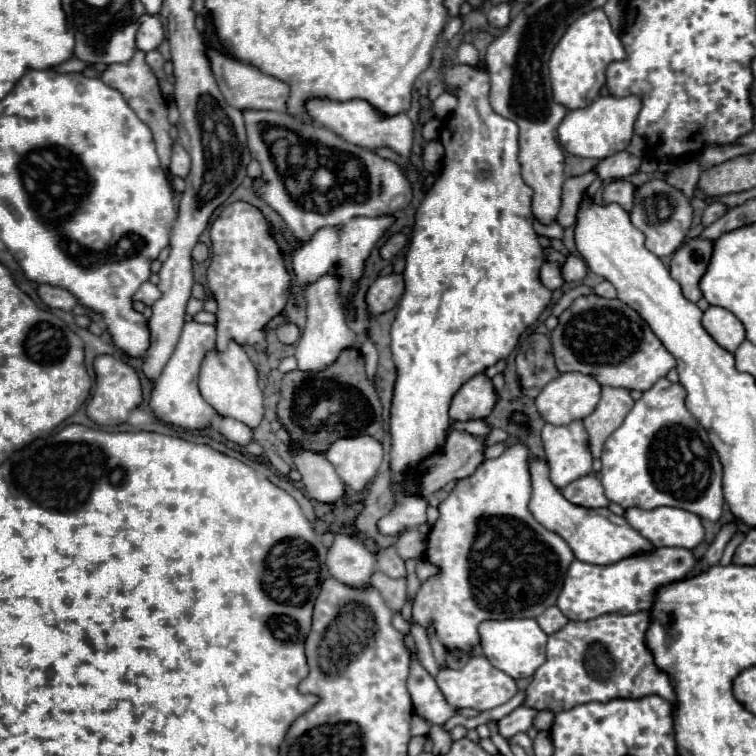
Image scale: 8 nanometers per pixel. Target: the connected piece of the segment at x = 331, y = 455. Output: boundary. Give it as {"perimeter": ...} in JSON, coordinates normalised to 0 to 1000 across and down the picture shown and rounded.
{"perimeter":[[[464,577],[443,582],[430,603],[462,646],[480,648],[507,611],[507,590],[493,577]]]}

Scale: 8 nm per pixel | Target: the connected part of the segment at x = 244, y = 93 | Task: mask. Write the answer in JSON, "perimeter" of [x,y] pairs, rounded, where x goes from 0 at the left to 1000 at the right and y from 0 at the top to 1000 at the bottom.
{"perimeter":[[[276,63],[274,66],[282,98],[287,103],[287,111],[295,122],[295,127],[300,130],[300,135],[316,146],[327,146],[327,143],[337,143],[337,146],[369,146],[369,148],[380,148],[380,132],[382,132],[382,111],[377,111],[374,106],[366,106],[361,101],[351,101],[343,90],[335,90],[332,85],[308,79],[300,71],[292,71],[290,66]]]}

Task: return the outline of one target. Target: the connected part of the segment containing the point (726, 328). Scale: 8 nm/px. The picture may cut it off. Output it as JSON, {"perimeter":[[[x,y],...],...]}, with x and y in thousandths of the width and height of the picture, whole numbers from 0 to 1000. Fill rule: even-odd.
{"perimeter":[[[938,405],[930,413],[930,431],[943,444],[943,450],[962,466],[972,466],[985,450],[985,434],[980,423],[975,423],[972,415],[959,407]]]}

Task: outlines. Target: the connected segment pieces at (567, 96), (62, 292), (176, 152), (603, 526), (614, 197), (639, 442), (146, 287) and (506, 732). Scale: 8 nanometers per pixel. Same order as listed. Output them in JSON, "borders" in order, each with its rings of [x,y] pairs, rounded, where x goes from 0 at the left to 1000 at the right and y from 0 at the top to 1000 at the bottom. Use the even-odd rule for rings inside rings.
{"borders":[[[[795,11],[782,13],[763,24],[745,45],[745,50],[737,56],[726,95],[729,95],[729,111],[731,111],[731,132],[737,138],[745,138],[747,143],[774,143],[774,138],[782,138],[792,119],[800,114],[800,93],[808,82],[824,79],[827,66],[819,53],[819,48],[808,40],[808,32]]],[[[54,376],[49,381],[49,389],[52,394],[65,405],[65,407],[78,407],[78,410],[97,410],[104,397],[86,381],[75,381],[75,378],[67,378],[67,376]]],[[[231,188],[229,190],[229,209],[226,209],[226,228],[237,235],[247,235],[250,225],[253,225],[250,204],[245,201],[245,196],[237,188]]],[[[700,603],[700,627],[705,638],[705,656],[700,664],[700,675],[705,677],[708,688],[737,704],[758,728],[761,738],[779,746],[811,746],[821,738],[864,728],[861,717],[853,714],[845,704],[840,704],[824,683],[811,680],[806,672],[769,672],[763,667],[753,667],[747,661],[742,646],[737,646],[726,635],[726,614],[710,603]]],[[[832,241],[806,243],[806,246],[800,246],[798,267],[800,267],[800,270],[816,267],[816,270],[821,270],[821,272],[832,280],[832,278],[835,278],[835,270],[837,270],[837,251],[840,251],[840,246],[832,243]]],[[[882,500],[869,503],[851,524],[840,532],[837,542],[829,548],[824,561],[803,579],[795,603],[795,638],[800,646],[800,656],[824,669],[824,672],[869,672],[869,669],[893,669],[911,675],[933,688],[951,688],[956,672],[956,619],[946,593],[938,585],[933,566],[914,550],[906,537],[906,513],[896,505],[885,505]]],[[[200,373],[187,376],[187,381],[176,389],[176,397],[179,399],[189,399],[192,405],[200,405],[210,394],[213,394],[213,384],[205,376],[200,376]]],[[[687,934],[676,944],[671,944],[668,950],[663,950],[657,955],[657,966],[660,966],[660,971],[665,976],[676,976],[676,974],[681,974],[687,968],[697,968],[702,963],[702,958],[705,958],[708,944],[710,944],[710,939],[697,937],[697,934],[694,937]]]]}

